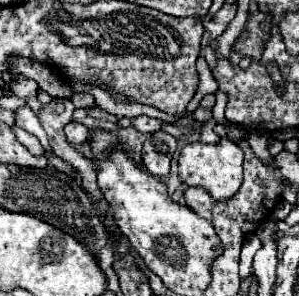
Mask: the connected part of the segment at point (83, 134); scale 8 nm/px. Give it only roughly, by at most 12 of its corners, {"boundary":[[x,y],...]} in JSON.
{"boundary":[[70,121],[64,127],[72,145],[82,145],[90,139],[90,131],[82,123]]}

